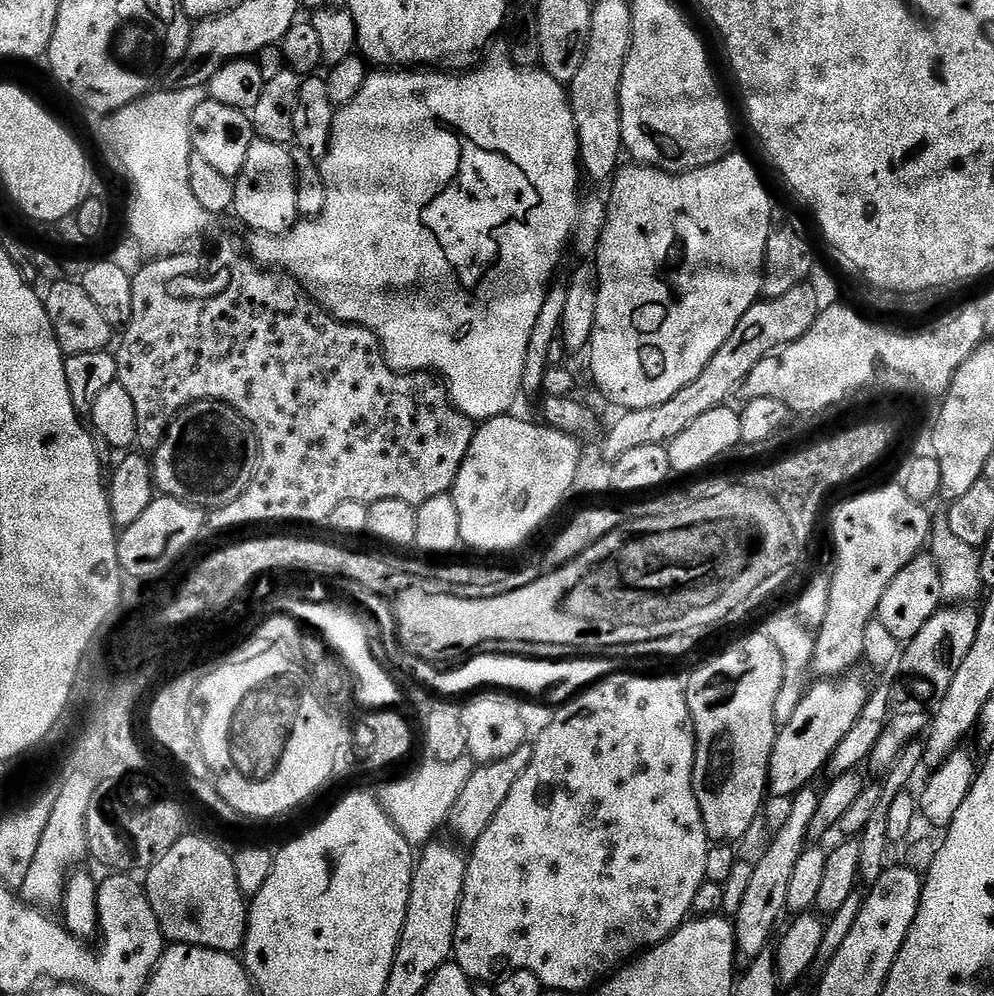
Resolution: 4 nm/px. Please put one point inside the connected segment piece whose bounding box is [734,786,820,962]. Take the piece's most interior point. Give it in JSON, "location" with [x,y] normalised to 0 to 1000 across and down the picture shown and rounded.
{"location":[761,922]}

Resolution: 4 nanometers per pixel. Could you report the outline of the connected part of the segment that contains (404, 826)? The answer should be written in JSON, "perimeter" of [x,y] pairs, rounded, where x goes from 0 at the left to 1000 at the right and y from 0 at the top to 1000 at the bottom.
{"perimeter":[[[468,757],[457,765],[441,765],[432,762],[431,767],[415,773],[411,779],[398,783],[380,795],[380,802],[386,816],[393,821],[395,829],[408,841],[408,845],[415,849],[426,849],[440,838],[439,835],[451,826],[453,813],[457,813],[457,805],[461,805],[461,797],[469,785],[473,785],[477,774],[477,764]]]}

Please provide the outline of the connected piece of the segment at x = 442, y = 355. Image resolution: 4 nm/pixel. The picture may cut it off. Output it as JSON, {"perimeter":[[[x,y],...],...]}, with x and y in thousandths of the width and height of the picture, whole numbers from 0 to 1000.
{"perimeter":[[[488,59],[482,66],[468,71],[466,74],[452,74],[447,70],[374,70],[371,71],[368,82],[364,82],[364,90],[360,90],[360,95],[350,103],[347,108],[339,108],[338,117],[334,123],[334,134],[332,135],[332,147],[326,160],[321,162],[324,183],[328,187],[328,207],[324,207],[324,215],[320,215],[314,221],[303,220],[292,233],[285,233],[283,237],[263,237],[261,235],[251,236],[248,252],[257,264],[270,271],[285,271],[290,276],[295,277],[301,285],[306,288],[306,292],[314,298],[317,304],[321,305],[327,313],[336,321],[345,321],[347,325],[356,325],[377,335],[382,343],[382,351],[386,354],[386,362],[390,368],[397,373],[409,376],[412,373],[430,373],[438,376],[451,391],[451,398],[455,402],[456,409],[460,415],[469,422],[476,424],[486,424],[496,422],[502,418],[514,415],[515,405],[519,402],[519,397],[524,397],[525,376],[529,367],[529,346],[533,343],[533,331],[537,327],[537,319],[541,319],[541,311],[545,309],[545,303],[549,296],[549,288],[555,281],[555,276],[559,273],[559,268],[563,265],[563,256],[567,253],[567,248],[571,245],[571,240],[575,237],[575,232],[579,229],[579,224],[584,221],[584,197],[579,194],[579,183],[585,180],[586,173],[581,168],[584,152],[581,151],[581,135],[579,134],[579,123],[573,103],[572,93],[568,85],[561,83],[557,78],[553,78],[546,70],[524,70],[515,63],[514,59],[491,60]]]}

